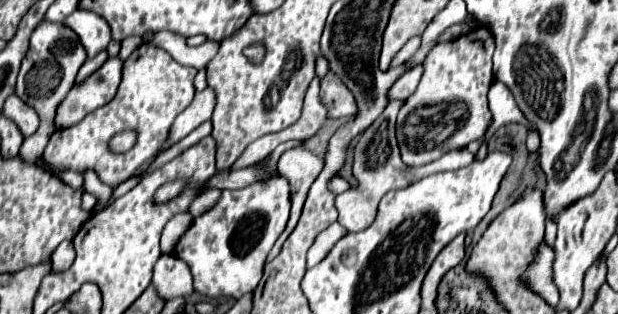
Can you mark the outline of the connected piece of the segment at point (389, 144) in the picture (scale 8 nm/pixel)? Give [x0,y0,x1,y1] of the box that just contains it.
[335,102,474,232]

